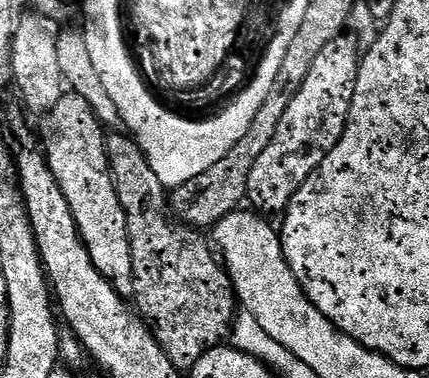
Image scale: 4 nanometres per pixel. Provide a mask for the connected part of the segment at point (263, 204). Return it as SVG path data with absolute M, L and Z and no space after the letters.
M355 35L339 36L318 52L304 85L283 114L273 141L258 156L249 174L246 200L252 210L263 215L286 213L293 195L318 171L329 151L337 147L349 119L360 60L361 44Z

